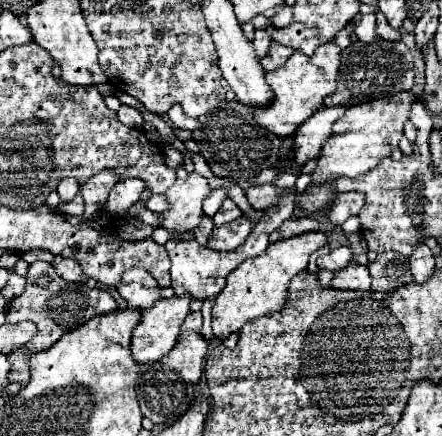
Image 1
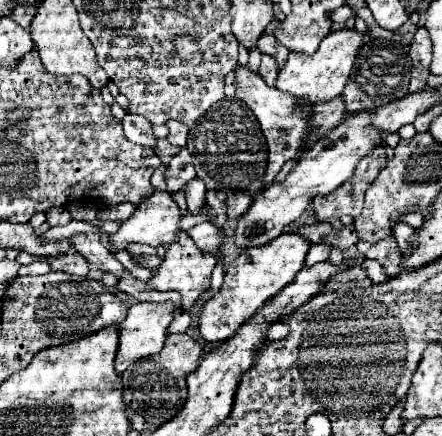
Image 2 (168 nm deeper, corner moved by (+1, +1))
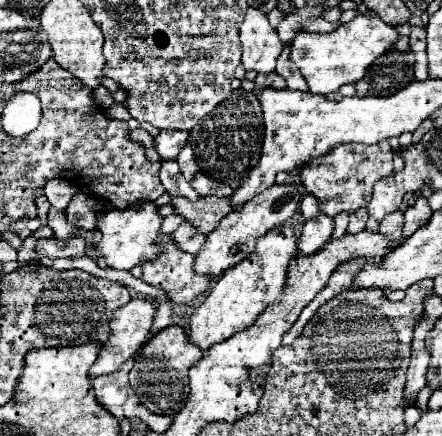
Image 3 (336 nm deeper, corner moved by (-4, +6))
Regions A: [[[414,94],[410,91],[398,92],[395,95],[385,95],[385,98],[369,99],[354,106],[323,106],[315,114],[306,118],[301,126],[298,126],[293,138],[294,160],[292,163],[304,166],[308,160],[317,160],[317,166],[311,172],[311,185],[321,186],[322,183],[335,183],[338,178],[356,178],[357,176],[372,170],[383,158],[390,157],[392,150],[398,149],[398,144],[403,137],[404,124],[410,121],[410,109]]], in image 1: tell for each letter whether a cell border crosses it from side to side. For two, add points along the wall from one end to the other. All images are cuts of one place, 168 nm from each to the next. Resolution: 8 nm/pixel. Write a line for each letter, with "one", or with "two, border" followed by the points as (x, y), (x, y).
A: two, border (348, 107), (332, 124), (331, 132), (320, 147), (316, 158)

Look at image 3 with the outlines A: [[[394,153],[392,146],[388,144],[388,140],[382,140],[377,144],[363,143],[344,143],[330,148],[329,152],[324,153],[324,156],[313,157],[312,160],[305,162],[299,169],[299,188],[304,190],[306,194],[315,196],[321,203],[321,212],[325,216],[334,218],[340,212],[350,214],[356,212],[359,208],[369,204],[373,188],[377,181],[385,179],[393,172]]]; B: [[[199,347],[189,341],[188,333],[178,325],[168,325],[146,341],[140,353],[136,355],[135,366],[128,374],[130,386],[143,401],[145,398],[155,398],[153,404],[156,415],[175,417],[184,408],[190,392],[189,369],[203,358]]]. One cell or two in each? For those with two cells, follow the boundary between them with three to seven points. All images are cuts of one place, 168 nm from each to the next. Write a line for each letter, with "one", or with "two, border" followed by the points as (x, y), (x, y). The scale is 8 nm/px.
A: one
B: one

